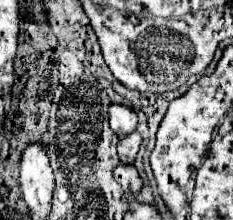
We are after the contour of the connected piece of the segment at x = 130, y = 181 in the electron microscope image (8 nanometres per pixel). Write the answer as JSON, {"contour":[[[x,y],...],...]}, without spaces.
{"contour":[[[119,164],[119,166],[115,168],[113,176],[115,176],[115,180],[123,186],[125,192],[133,192],[133,194],[139,194],[139,192],[141,192],[143,182],[141,182],[139,172],[137,172],[137,168],[135,168],[133,164]]]}

